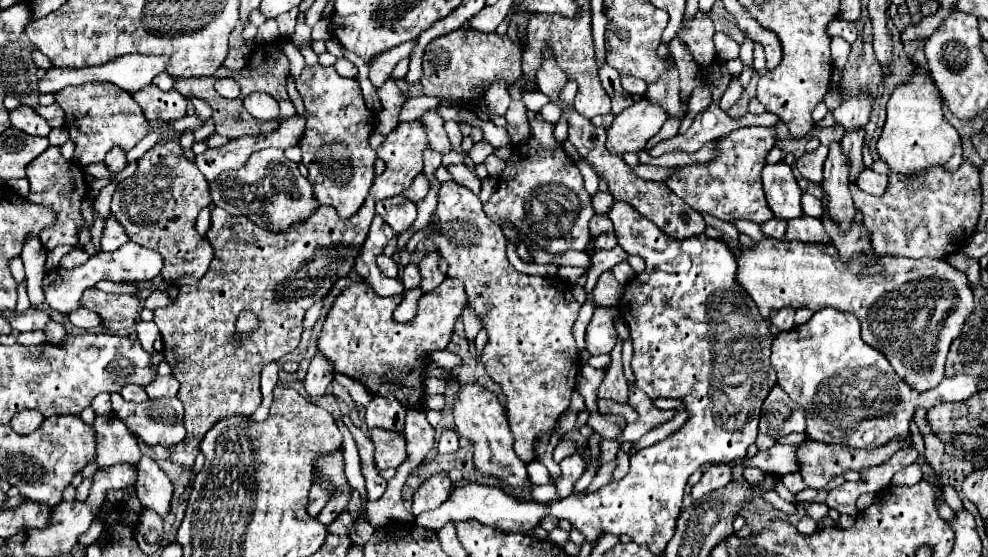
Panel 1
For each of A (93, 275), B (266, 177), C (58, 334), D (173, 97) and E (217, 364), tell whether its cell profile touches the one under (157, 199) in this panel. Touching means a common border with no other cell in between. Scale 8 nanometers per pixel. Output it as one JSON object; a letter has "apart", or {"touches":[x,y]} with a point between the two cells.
{"A":{"touches":[153,250]},"B":{"touches":[209,192]},"C":"apart","D":{"touches":[160,119]},"E":{"touches":[208,266]}}

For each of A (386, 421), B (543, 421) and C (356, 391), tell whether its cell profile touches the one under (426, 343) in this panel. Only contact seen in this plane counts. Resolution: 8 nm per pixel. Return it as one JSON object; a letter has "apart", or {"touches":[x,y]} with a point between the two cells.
{"A":{"touches":[393,396]},"B":{"touches":[462,283]},"C":{"touches":[355,380]}}

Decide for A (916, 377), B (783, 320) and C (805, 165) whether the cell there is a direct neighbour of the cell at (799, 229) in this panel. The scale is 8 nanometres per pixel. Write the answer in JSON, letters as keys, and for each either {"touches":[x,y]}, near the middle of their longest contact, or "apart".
{"A":{"touches":[807,242]},"B":"apart","C":"apart"}

